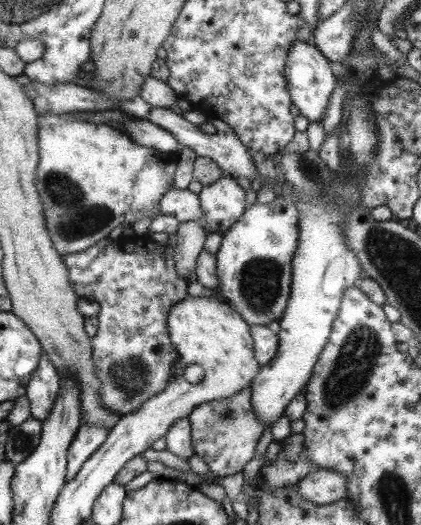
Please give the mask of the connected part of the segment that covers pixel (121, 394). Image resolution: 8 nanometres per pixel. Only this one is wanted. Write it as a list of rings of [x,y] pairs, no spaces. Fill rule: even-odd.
[[[148,233],[130,238],[121,236],[116,241],[106,237],[81,252],[63,255],[62,262],[76,296],[93,298],[99,305],[98,328],[90,342],[92,361],[101,386],[100,404],[119,416],[132,413],[171,383],[171,367],[177,356],[167,332],[168,310],[188,296],[185,291],[188,282],[175,273],[174,249],[152,243]]]

